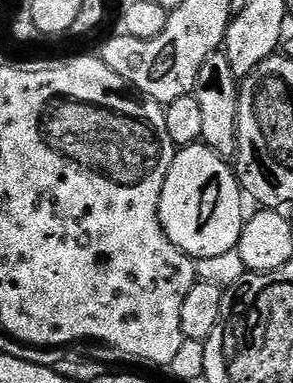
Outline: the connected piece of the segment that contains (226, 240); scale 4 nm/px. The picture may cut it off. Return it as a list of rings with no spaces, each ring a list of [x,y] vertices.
[[[189,143],[187,147],[175,150],[172,169],[168,169],[168,177],[164,181],[164,189],[160,193],[160,221],[166,236],[172,245],[180,248],[185,255],[197,261],[208,257],[220,257],[220,253],[235,250],[240,241],[240,233],[244,222],[242,215],[242,199],[244,192],[238,183],[235,168],[221,155],[207,147],[205,143]]]

